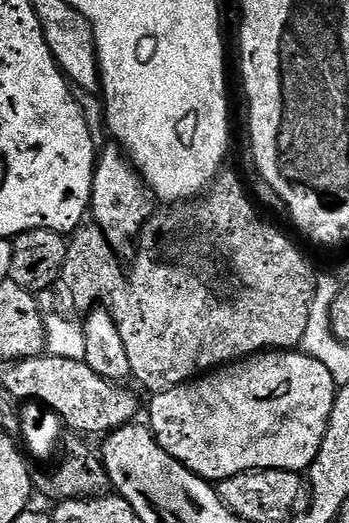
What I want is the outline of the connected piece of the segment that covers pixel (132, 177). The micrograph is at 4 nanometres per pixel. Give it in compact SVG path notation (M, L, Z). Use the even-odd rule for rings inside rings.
M116 143L106 144L98 154L97 166L93 172L89 213L92 224L97 225L99 231L103 231L107 243L114 247L129 244L132 246L158 209L159 202L154 197L151 187L129 160L124 148Z

